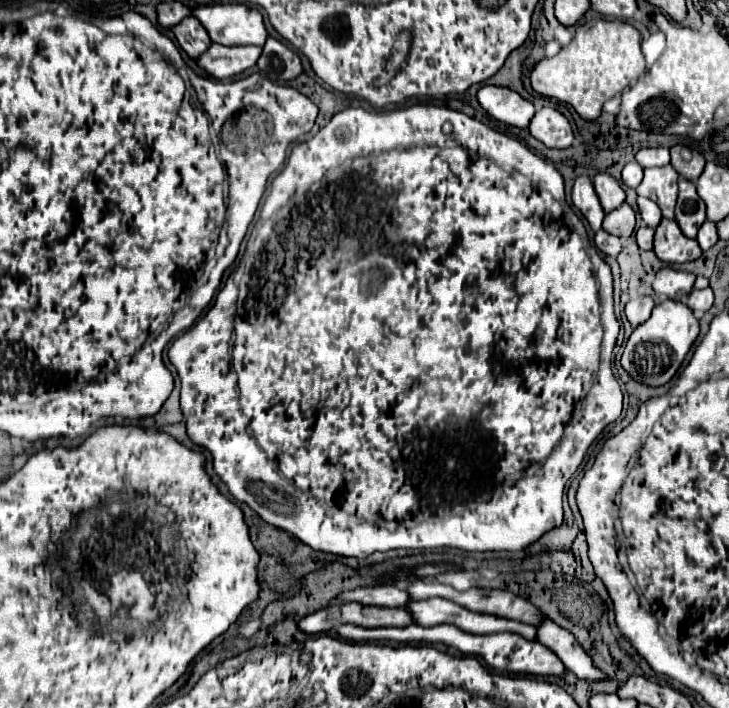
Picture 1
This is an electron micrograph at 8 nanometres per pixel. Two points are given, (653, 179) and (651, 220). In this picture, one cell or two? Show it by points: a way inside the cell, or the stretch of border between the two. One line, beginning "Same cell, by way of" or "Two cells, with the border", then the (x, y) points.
Two cells, with the border (638, 197), (646, 197), (650, 198), (650, 200), (653, 200), (659, 206), (663, 219)

